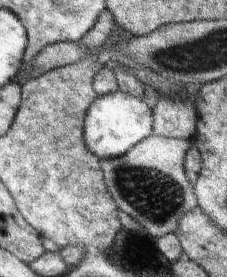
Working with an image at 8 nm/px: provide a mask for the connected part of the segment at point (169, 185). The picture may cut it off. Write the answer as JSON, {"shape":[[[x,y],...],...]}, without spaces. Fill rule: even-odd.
{"shape":[[[150,136],[120,157],[99,161],[105,186],[117,208],[145,228],[151,239],[177,232],[181,217],[198,207],[184,173],[184,158],[191,147],[191,139]]]}

